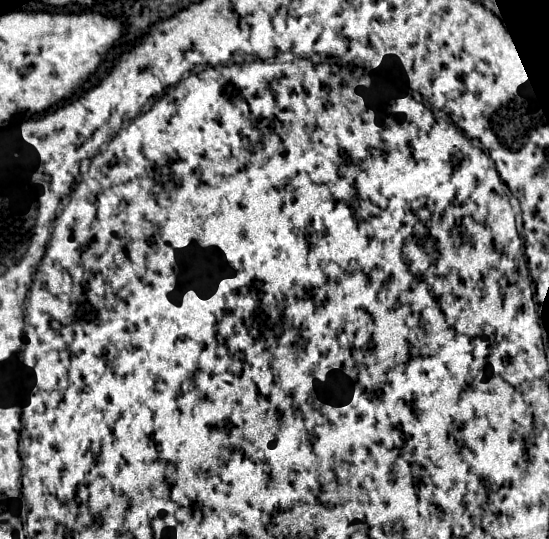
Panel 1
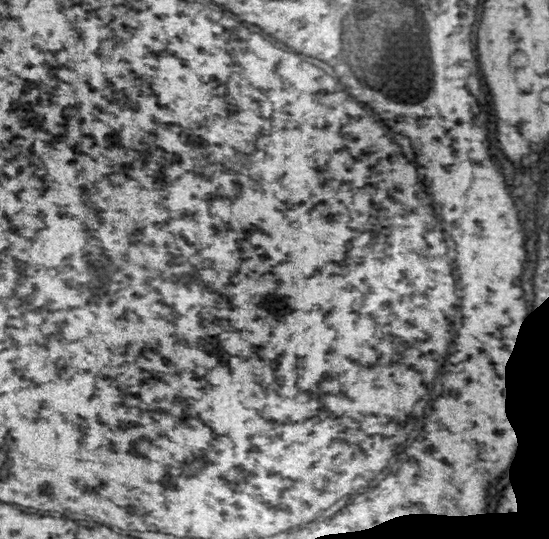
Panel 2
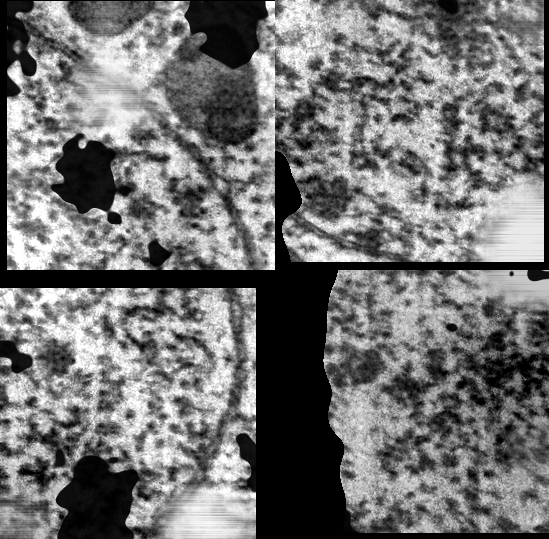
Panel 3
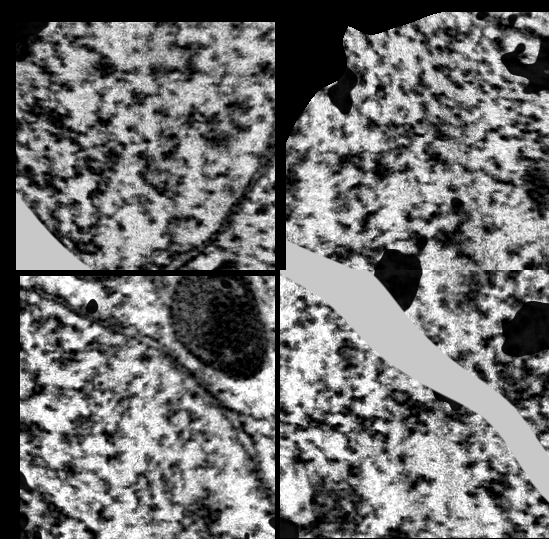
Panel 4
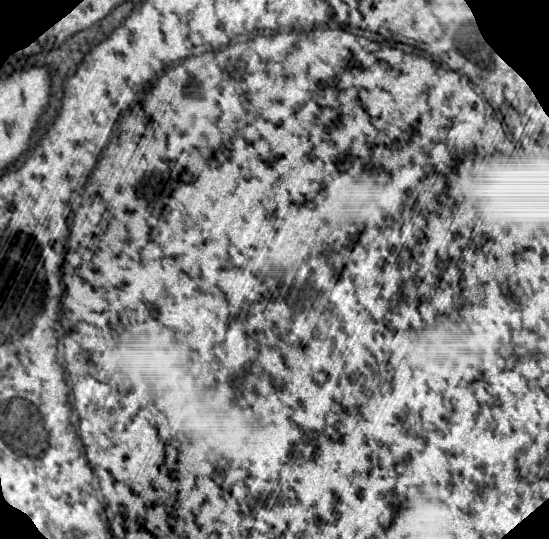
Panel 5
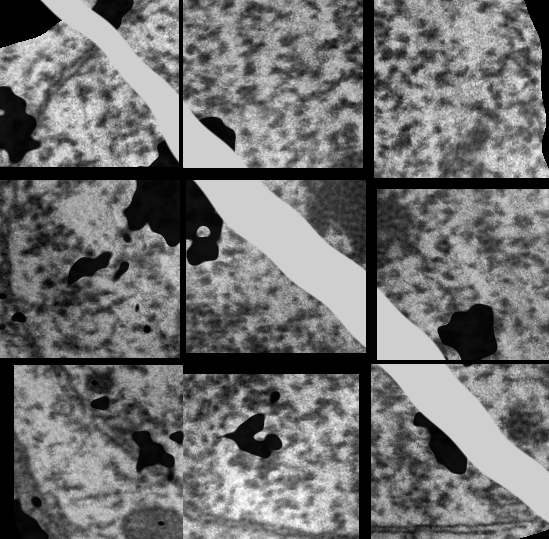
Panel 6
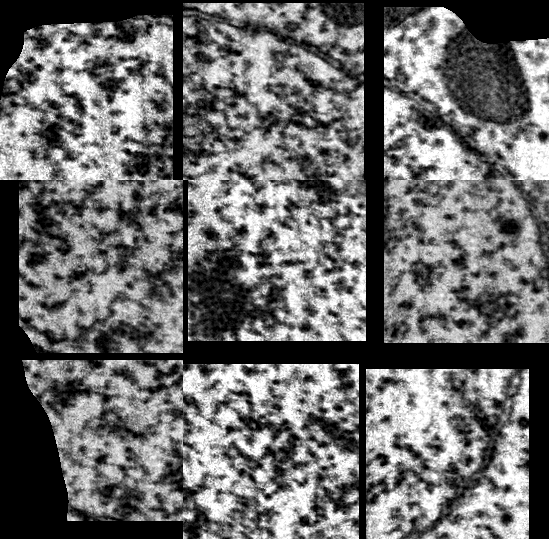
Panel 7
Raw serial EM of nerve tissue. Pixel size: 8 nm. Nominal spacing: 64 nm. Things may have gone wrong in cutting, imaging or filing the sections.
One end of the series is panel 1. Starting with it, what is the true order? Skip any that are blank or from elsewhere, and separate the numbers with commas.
1, 5, 4, 2, 3, 7, 6

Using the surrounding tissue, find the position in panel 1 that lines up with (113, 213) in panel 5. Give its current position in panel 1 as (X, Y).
(118, 188)

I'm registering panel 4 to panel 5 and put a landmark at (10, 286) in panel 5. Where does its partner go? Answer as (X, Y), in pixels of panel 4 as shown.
(221, 327)

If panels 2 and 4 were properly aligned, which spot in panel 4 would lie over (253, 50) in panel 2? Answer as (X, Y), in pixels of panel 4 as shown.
(79, 335)

